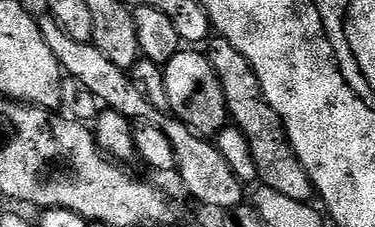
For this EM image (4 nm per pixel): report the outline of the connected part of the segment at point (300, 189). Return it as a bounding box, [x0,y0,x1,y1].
[207,38,315,204]

